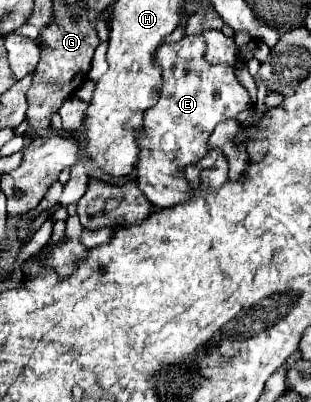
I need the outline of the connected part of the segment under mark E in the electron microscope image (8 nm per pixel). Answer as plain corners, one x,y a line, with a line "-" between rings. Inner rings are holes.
189,35
177,43
163,43
159,49
159,59
163,59
163,89
159,101
149,107
143,117
137,179
145,197
161,209
183,203
191,197
193,187
185,179
183,169
197,165
209,153
207,141
213,129
221,121
233,119
243,109
253,107
247,89
235,75
235,67
227,63
211,65
203,55
205,41
201,35

